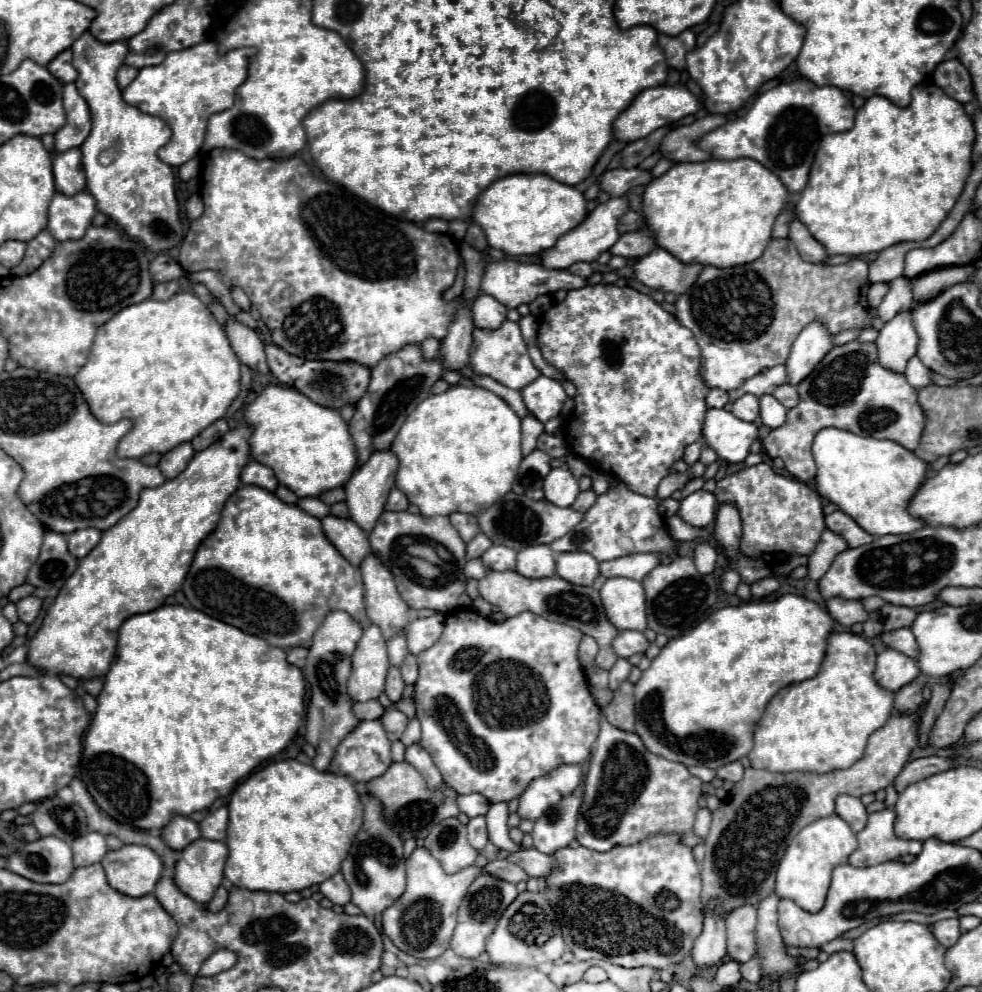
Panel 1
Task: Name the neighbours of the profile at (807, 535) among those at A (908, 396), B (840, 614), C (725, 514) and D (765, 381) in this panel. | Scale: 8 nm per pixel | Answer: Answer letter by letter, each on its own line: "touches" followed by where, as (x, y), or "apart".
A: touches (795, 477)
B: apart
C: touches (739, 516)
D: apart

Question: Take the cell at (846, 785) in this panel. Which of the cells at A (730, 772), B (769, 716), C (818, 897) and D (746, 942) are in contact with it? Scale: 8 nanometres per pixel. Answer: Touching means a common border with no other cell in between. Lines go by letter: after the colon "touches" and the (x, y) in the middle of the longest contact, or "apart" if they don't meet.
A: touches (742, 776)
B: touches (823, 772)
C: touches (790, 842)
D: touches (740, 907)

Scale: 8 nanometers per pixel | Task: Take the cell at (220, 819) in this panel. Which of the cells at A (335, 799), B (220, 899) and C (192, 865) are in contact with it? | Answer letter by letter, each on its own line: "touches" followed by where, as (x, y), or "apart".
A: touches (227, 822)
B: apart
C: touches (211, 839)

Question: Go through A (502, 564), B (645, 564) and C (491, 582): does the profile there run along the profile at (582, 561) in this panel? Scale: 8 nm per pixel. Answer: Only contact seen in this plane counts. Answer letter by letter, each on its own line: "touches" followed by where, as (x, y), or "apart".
A: apart
B: touches (598, 570)
C: touches (571, 582)

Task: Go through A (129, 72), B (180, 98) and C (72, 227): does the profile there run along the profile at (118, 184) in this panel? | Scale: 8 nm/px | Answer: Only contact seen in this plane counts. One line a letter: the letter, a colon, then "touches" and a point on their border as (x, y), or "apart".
A: touches (116, 80)
B: touches (161, 120)
C: touches (93, 198)

